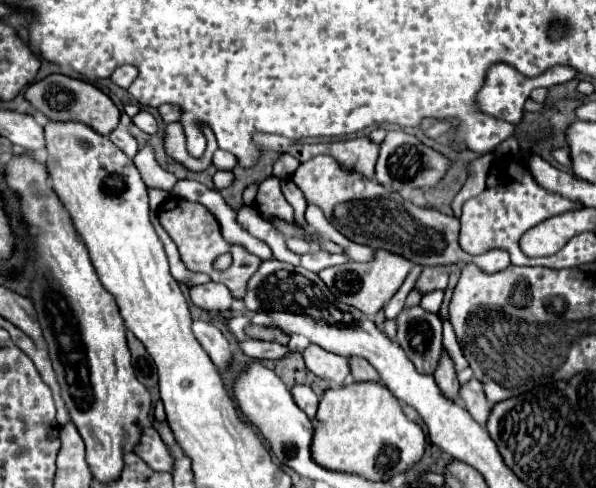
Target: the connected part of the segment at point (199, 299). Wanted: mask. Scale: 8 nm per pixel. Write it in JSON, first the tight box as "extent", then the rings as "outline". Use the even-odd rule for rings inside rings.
{"extent":[190,283,232,311],"outline":[[[206,283],[190,287],[190,299],[196,307],[206,311],[226,311],[232,305],[232,295],[222,283]]]}

